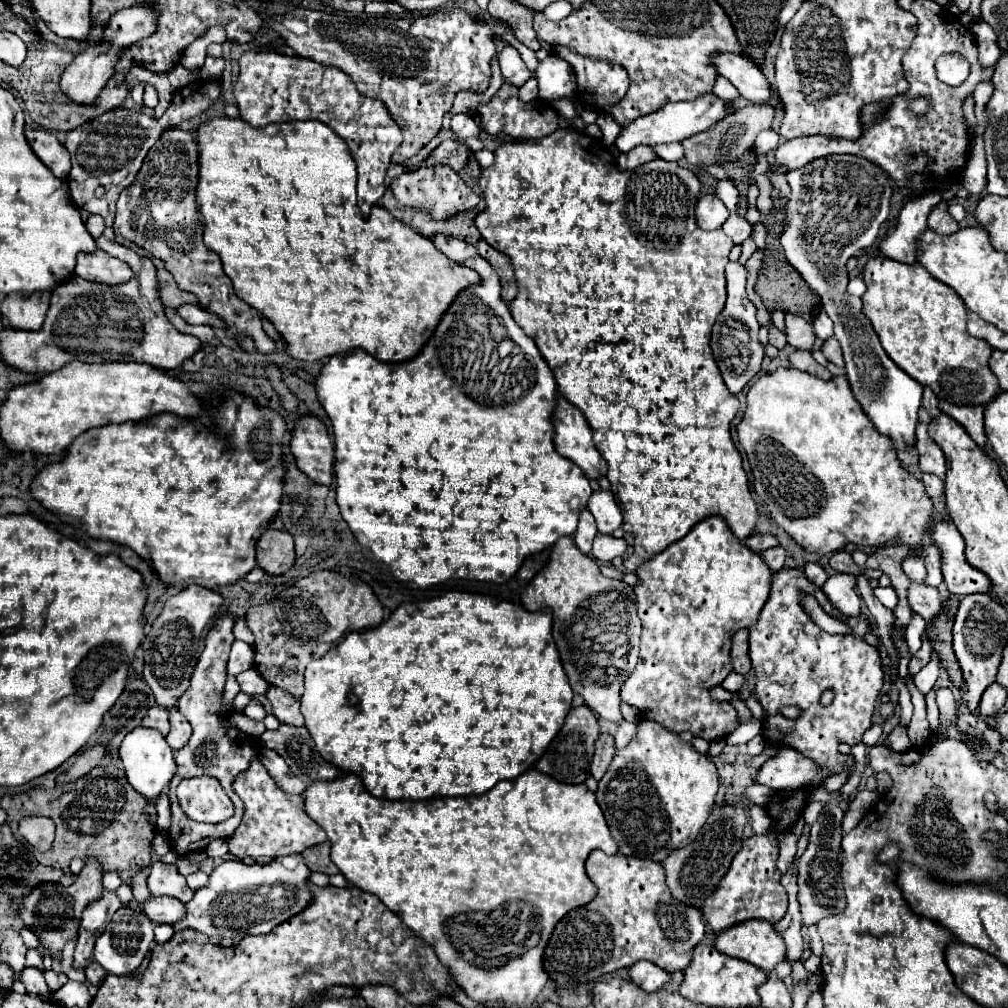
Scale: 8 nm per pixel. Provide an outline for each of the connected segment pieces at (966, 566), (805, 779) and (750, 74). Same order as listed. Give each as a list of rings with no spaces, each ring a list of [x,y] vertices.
[[[934,523],[932,539],[942,549],[942,573],[952,595],[990,593],[992,581],[966,561],[964,539],[952,523]]]
[[[780,747],[756,775],[756,783],[770,789],[798,789],[808,785],[820,785],[828,771],[820,771],[806,755],[792,747]]]
[[[718,53],[714,63],[718,67],[718,75],[726,77],[744,99],[754,105],[764,105],[770,101],[772,85],[756,63],[736,53]]]

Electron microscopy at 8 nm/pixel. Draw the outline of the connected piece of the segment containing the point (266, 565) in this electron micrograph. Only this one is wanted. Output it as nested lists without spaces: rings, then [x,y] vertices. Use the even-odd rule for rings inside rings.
[[[268,529],[256,543],[256,559],[258,565],[270,575],[286,573],[296,561],[292,533]]]

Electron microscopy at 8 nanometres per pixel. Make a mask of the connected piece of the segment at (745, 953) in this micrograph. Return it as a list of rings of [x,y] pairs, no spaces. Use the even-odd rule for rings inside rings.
[[[744,921],[716,935],[714,947],[724,955],[748,961],[766,973],[786,957],[786,945],[780,933],[766,921]]]

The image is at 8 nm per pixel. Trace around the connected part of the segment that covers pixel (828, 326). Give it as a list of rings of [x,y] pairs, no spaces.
[[[820,309],[818,313],[816,313],[816,317],[814,317],[814,331],[816,331],[816,335],[818,335],[818,339],[822,339],[822,341],[826,341],[826,339],[830,339],[832,337],[832,321],[830,321],[830,317],[826,315],[826,311],[824,309]]]

